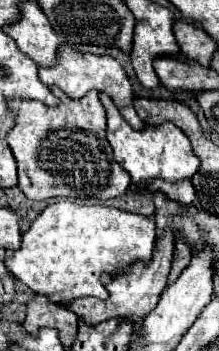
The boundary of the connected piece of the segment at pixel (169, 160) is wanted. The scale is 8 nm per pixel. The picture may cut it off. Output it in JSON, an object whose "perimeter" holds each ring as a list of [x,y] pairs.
{"perimeter":[[[100,94],[100,102],[106,108],[106,118],[108,118],[108,142],[112,146],[116,162],[130,174],[134,184],[150,184],[152,180],[168,180],[168,182],[178,182],[178,180],[190,180],[198,166],[200,160],[196,158],[190,140],[180,132],[170,122],[164,122],[162,126],[146,126],[144,130],[134,130],[118,112],[114,102],[110,100],[108,94]]]}

